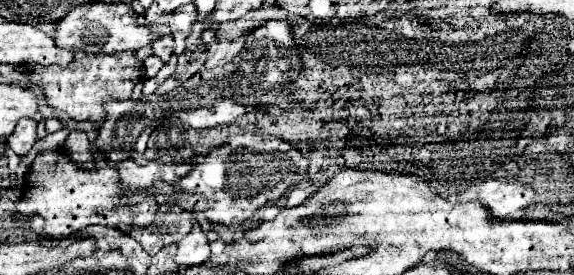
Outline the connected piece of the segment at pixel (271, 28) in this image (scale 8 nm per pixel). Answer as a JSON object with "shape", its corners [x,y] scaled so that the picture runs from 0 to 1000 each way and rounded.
{"shape":[[[467,76],[456,98],[443,105],[408,222],[380,236],[373,251],[345,258],[293,345],[261,345],[192,375],[185,367],[185,440],[178,440],[167,498],[171,542],[178,542],[178,556],[188,564],[192,585],[213,585],[226,578],[233,549],[247,556],[254,542],[258,476],[289,440],[314,440],[331,462],[373,462],[408,447],[418,418],[446,404],[446,360],[436,367],[436,353],[449,353],[456,338],[456,265],[446,265],[439,251],[443,229],[456,229],[460,171],[481,171],[481,185],[512,171],[512,120],[502,76]]]}

